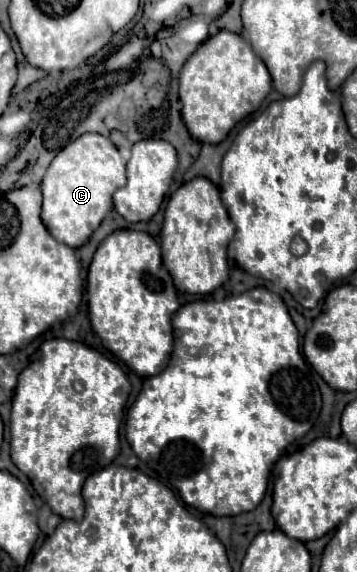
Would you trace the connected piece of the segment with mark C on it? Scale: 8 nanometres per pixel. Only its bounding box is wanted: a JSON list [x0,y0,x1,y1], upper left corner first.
[42,134,126,248]

